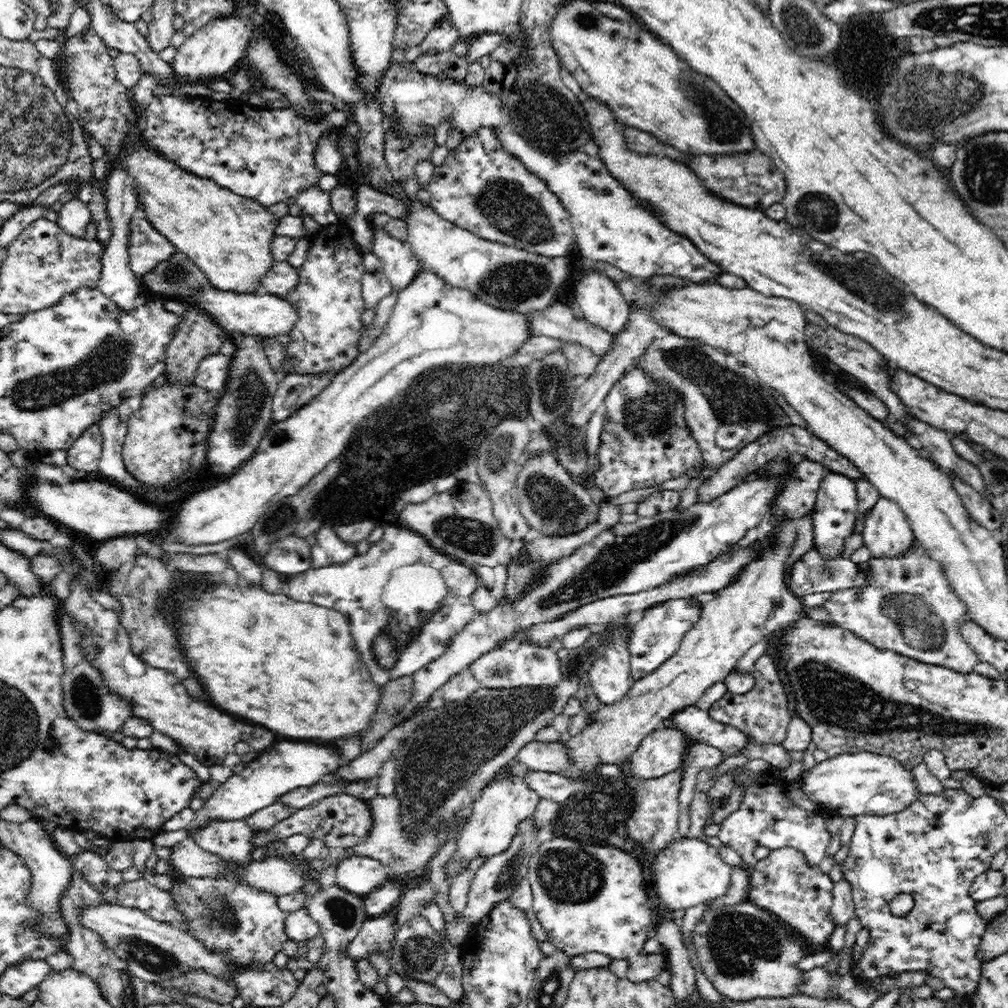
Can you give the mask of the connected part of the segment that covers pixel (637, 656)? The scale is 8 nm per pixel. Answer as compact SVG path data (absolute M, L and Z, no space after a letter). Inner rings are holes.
M692 598L669 599L643 610L642 618L632 626L632 636L627 649L631 654L631 673L634 680L654 672L668 660L687 636L688 630L703 617L703 607Z

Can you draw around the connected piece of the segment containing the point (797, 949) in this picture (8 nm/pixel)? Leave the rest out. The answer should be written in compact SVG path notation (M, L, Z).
M718 903L702 915L690 938L696 945L702 972L722 996L747 1001L800 995L798 986L804 971L796 964L805 957L804 947L788 933L788 927L778 916L754 903L734 906Z

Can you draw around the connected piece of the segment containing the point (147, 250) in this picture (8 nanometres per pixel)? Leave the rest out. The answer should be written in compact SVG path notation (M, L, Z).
M140 213L130 220L130 232L128 242L129 266L141 276L152 270L158 262L169 259L176 251L175 246L160 232L152 227L152 224Z

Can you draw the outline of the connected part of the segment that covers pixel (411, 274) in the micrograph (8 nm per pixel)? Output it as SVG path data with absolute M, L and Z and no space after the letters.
M373 226L372 230L371 252L380 259L384 274L392 284L393 290L400 292L422 273L421 262L407 240L394 238L383 227Z

